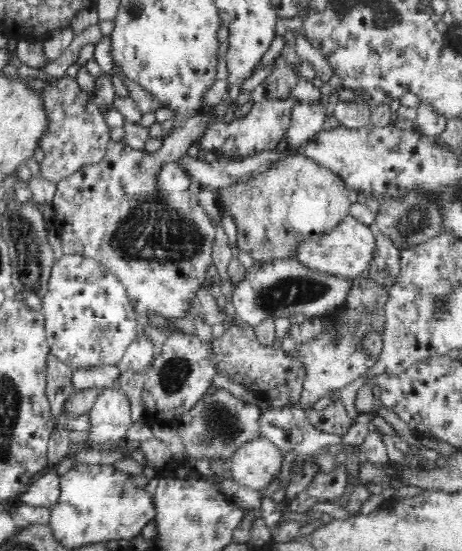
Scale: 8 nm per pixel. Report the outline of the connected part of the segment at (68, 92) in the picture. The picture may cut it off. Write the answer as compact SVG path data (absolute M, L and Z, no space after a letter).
M101 74L95 78L96 93L88 96L80 89L77 80L65 75L43 83L42 94L45 108L50 119L50 132L41 139L40 149L44 158L39 163L39 173L48 181L58 183L76 169L92 163L98 163L108 149L111 129L108 128L102 109L112 106L115 97L110 75Z

